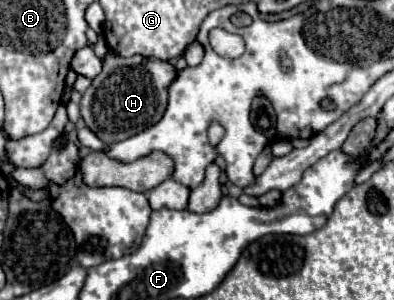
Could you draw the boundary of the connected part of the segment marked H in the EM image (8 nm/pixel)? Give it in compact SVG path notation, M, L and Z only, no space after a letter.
M113 51L105 53L103 71L93 79L93 87L83 93L81 117L85 125L107 145L125 141L147 127L155 125L167 107L167 87L177 77L171 63L153 57L121 57Z

